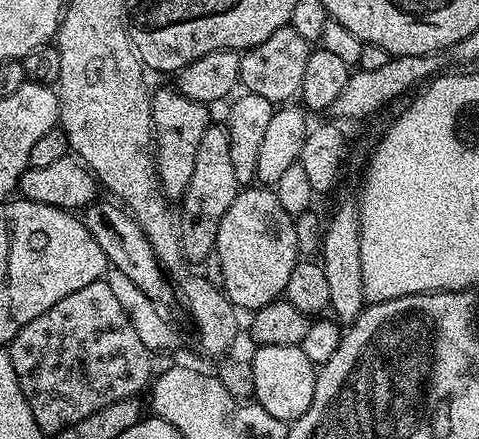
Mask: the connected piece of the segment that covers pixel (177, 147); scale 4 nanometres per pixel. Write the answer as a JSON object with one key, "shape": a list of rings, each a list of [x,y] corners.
{"shape":[[[176,87],[161,88],[152,93],[151,118],[153,119],[153,134],[155,137],[155,155],[157,157],[157,181],[161,184],[161,191],[169,198],[180,198],[185,195],[187,182],[191,182],[191,170],[195,170],[195,153],[199,151],[199,142],[203,134],[209,129],[211,117],[210,109],[206,105],[195,102],[184,92],[178,92]]]}

